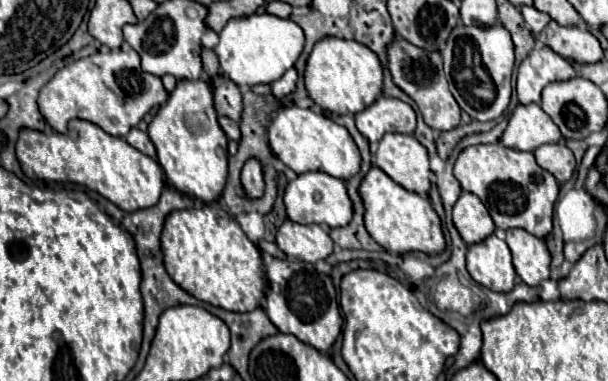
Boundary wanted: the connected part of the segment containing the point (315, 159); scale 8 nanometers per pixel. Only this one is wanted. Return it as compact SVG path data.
M296 104L284 106L268 124L268 144L272 152L296 174L302 172L324 172L340 180L348 180L360 170L360 152L350 132L332 122L324 114L316 114L310 108L300 108Z

